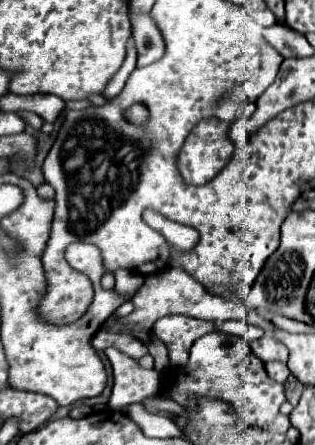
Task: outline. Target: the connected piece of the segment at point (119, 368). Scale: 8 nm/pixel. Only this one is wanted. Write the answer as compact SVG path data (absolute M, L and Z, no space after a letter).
M107 348L105 354L113 364L115 382L109 398L109 406L113 410L125 410L125 406L141 402L159 392L161 376L155 370L141 368L137 360L125 356L115 348Z

